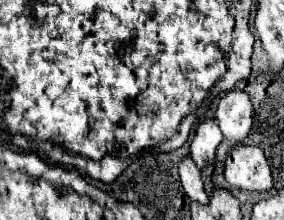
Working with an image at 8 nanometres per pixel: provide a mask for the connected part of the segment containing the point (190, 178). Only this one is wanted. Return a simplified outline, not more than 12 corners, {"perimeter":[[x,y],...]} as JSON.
{"perimeter":[[191,156],[179,164],[179,178],[193,202],[209,202],[201,170]]}

